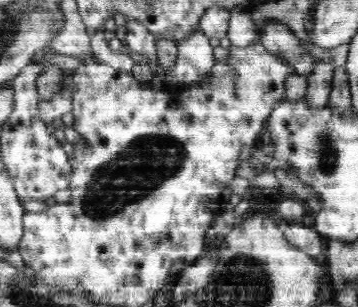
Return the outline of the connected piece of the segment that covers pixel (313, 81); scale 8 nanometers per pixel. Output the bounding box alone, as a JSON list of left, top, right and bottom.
[305,61,335,109]

